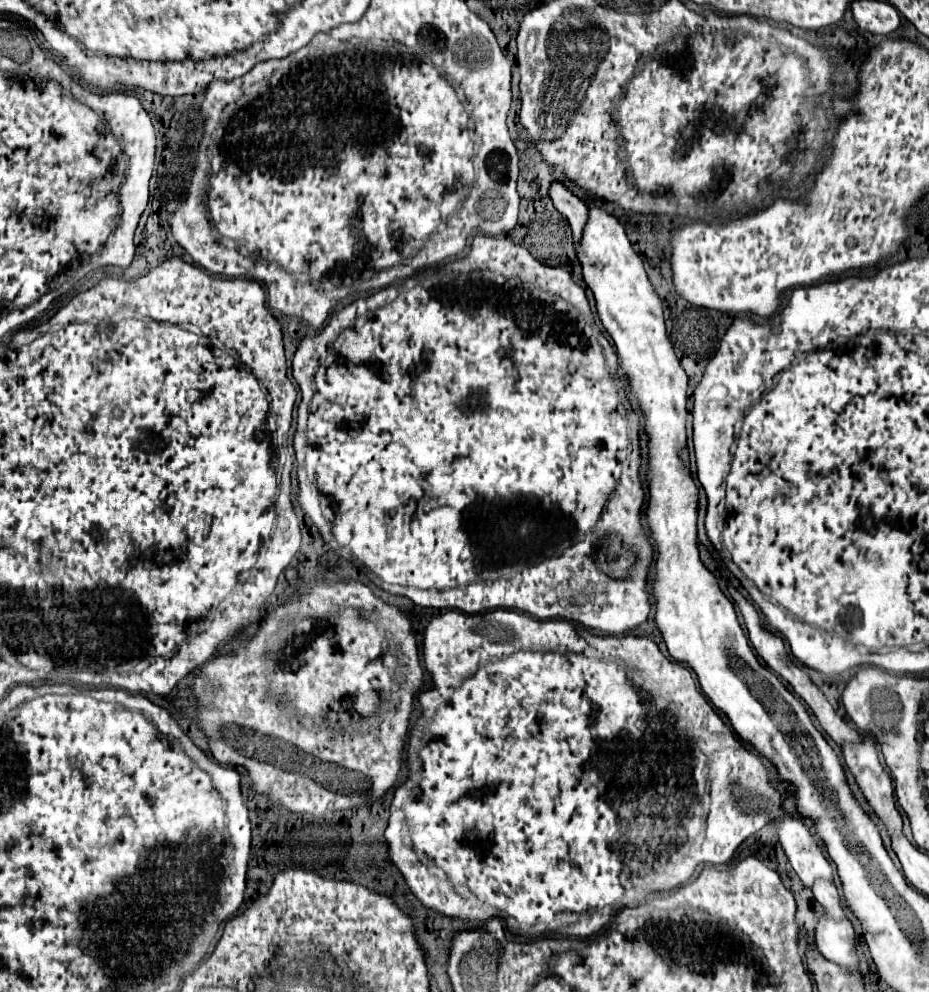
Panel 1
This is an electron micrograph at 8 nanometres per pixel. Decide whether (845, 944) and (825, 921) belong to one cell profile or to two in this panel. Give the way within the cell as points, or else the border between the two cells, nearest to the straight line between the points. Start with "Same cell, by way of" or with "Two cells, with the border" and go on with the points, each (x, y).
Same cell, by way of (831, 936)

